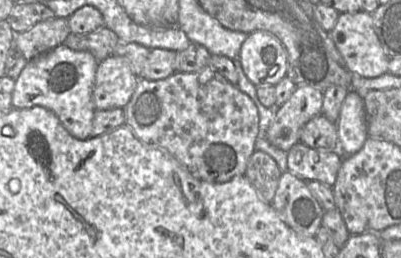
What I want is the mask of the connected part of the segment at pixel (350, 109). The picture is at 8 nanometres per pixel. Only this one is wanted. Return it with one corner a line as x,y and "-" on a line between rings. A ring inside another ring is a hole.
349,90
335,123
339,138
339,151
343,158
357,153
369,137
364,98
357,92

